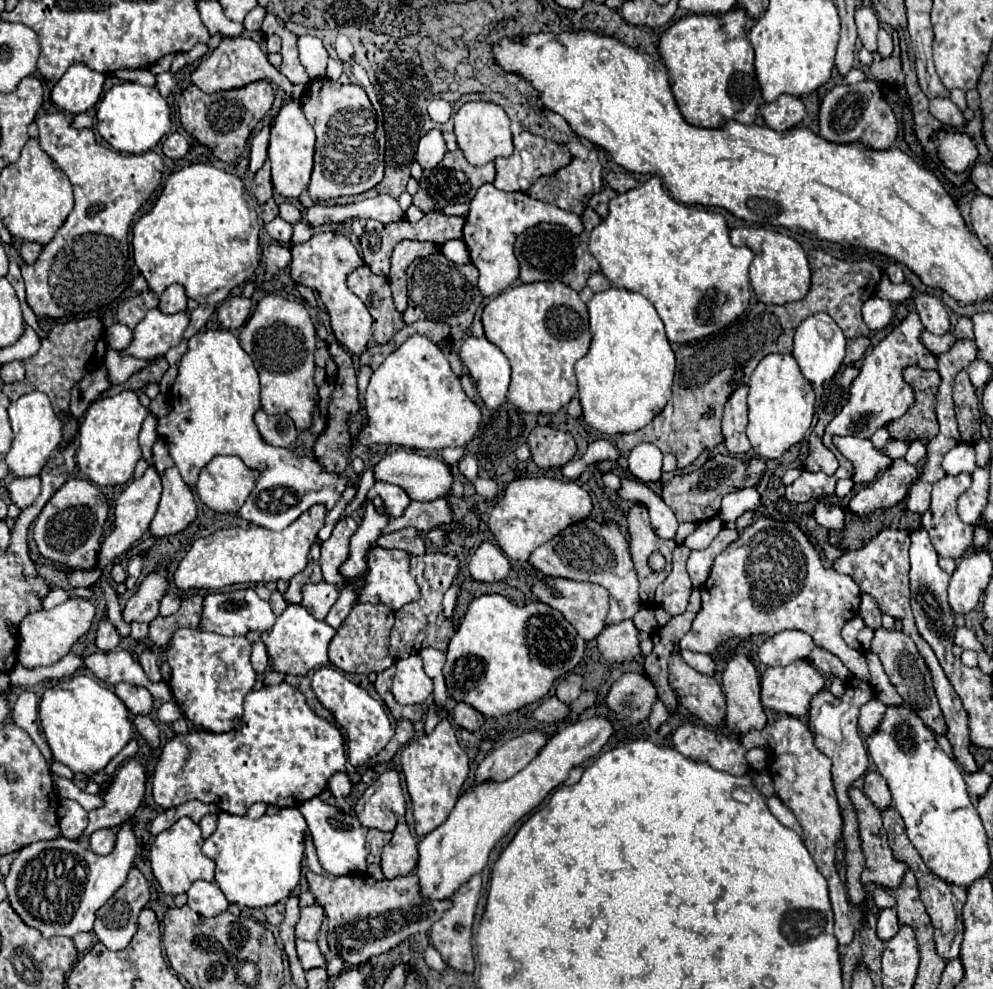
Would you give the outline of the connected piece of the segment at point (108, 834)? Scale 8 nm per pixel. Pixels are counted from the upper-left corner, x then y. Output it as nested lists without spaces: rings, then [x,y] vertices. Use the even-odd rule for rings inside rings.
[[[106,828],[106,830],[96,830],[90,838],[88,838],[88,844],[90,844],[90,850],[94,854],[110,854],[112,848],[114,848],[114,842],[116,842],[116,832]]]

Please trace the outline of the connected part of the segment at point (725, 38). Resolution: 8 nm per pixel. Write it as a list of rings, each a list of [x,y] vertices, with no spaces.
[[[734,8],[718,16],[684,16],[660,36],[658,52],[668,68],[672,94],[684,120],[692,126],[720,128],[728,120],[754,122],[762,96],[744,24],[746,12]]]

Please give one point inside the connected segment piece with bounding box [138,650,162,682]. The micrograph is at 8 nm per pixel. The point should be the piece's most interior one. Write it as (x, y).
(147, 659)

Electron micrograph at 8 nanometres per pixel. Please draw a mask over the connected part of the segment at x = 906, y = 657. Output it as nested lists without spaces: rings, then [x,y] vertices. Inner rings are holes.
[[[878,628],[874,632],[874,638],[872,638],[872,646],[870,646],[870,652],[874,652],[882,666],[884,666],[884,672],[888,674],[890,678],[890,684],[896,688],[896,692],[904,698],[906,706],[910,706],[922,720],[924,724],[938,732],[938,734],[946,734],[948,732],[948,726],[944,722],[944,716],[942,716],[942,710],[938,706],[938,700],[936,700],[936,694],[934,694],[934,686],[932,686],[932,678],[930,678],[930,672],[924,664],[924,660],[918,656],[918,650],[916,650],[916,644],[910,640],[910,636],[902,634],[902,632],[888,632],[884,628]]]

